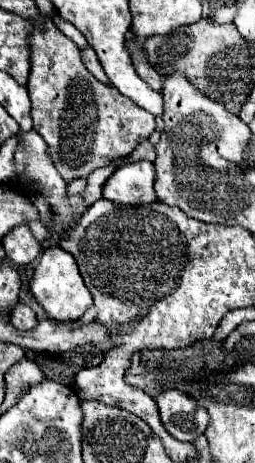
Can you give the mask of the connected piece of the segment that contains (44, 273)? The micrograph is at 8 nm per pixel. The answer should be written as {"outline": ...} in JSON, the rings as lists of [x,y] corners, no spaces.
{"outline":[[[51,244],[49,248],[43,250],[41,260],[39,260],[33,280],[31,280],[31,292],[37,298],[37,302],[47,310],[49,318],[53,318],[57,322],[79,320],[85,314],[85,310],[93,304],[91,292],[79,274],[75,258],[57,244]]]}

